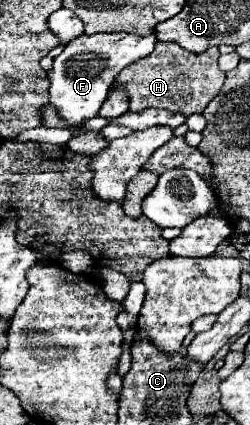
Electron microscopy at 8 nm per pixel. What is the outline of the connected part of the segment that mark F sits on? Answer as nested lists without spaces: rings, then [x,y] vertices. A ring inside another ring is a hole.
[[[93,34],[79,36],[65,44],[63,52],[53,60],[49,76],[49,104],[57,110],[67,126],[81,126],[85,120],[95,118],[103,100],[109,94],[113,78],[129,64],[149,56],[155,48],[155,34]]]

